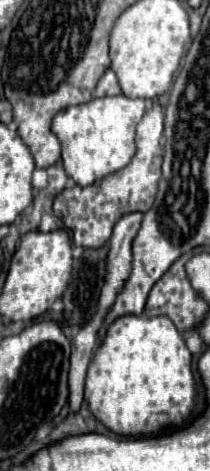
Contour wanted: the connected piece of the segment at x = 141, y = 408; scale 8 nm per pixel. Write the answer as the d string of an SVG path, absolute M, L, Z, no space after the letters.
M124 315L112 321L106 329L104 339L94 349L84 397L92 415L104 423L110 431L126 437L158 435L166 429L180 427L194 409L194 377L190 369L190 351L168 317L146 317L146 315Z

